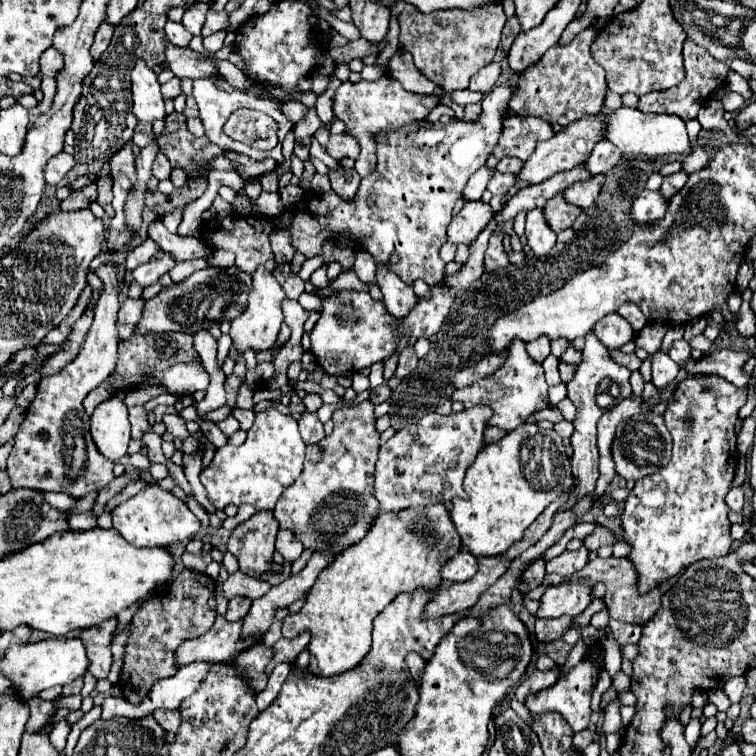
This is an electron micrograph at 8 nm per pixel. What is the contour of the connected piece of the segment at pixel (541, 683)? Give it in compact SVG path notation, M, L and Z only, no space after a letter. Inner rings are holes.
M555 667L555 669L547 669L547 671L539 671L535 669L525 681L521 681L521 685L515 689L515 695L517 699L523 703L525 697L529 693L537 693L537 691L543 691L547 687L551 687L561 675L561 667Z

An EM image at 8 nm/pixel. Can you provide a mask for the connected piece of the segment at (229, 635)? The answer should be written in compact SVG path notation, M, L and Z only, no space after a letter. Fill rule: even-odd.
M217 617L215 625L205 635L189 639L177 647L175 667L179 669L193 661L221 663L253 643L253 639L241 639L241 623L225 623L225 617Z

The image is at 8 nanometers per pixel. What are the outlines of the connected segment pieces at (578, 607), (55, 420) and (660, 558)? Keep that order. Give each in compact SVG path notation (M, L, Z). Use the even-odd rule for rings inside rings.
M583 581L579 583L563 583L555 587L547 587L537 613L537 619L555 619L561 615L575 617L583 613L591 603L591 587Z
M111 263L101 265L97 271L97 277L103 281L103 295L97 303L95 309L95 319L93 319L93 327L89 329L89 335L83 343L81 353L77 355L77 359L73 359L73 363L69 363L59 375L49 377L49 379L41 379L37 383L37 395L33 399L33 403L29 405L25 419L15 435L15 445L11 449L11 455L7 459L7 473L11 477L13 487L33 487L39 491L63 491L69 493L73 497L85 497L91 491L99 491L101 487L105 487L107 483L113 481L113 463L105 457L101 457L97 453L97 449L93 447L93 439L89 439L89 415L83 409L83 399L89 391L93 391L95 387L99 387L115 369L117 363L117 309L119 309L119 301L117 301L117 279L115 279L115 271Z
M693 375L681 381L669 401L669 407L663 415L665 425L673 437L673 455L671 461L655 471L639 479L625 501L621 513L621 529L623 539L633 547L627 559L633 563L637 571L637 591L645 595L647 591L659 587L663 581L675 577L681 569L701 561L723 557L731 551L731 523L727 519L729 507L725 505L725 495L729 493L735 467L737 467L737 435L735 435L735 421L737 411L747 403L747 391L737 389L735 385L723 381L717 375Z

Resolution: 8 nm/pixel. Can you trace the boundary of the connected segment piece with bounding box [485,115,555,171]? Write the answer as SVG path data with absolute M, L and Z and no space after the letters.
M509 115L503 121L503 133L499 137L499 143L493 149L493 155L489 155L485 165L491 171L503 157L517 157L517 159L525 161L525 159L529 159L529 155L533 153L533 149L539 141L551 139L553 135L555 135L555 131L545 119Z

